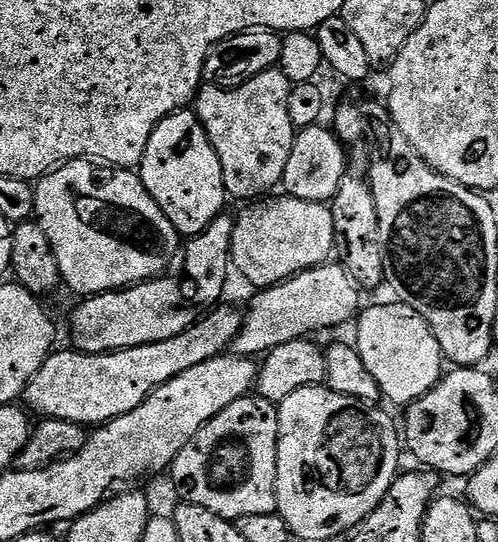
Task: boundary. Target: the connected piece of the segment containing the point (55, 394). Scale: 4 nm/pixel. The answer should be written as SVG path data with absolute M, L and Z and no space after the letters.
M219 304L180 336L172 336L172 340L107 354L85 354L77 348L55 349L26 386L25 405L42 418L72 420L87 428L97 428L140 408L153 390L168 384L180 372L225 355L233 347L243 317L237 305Z

